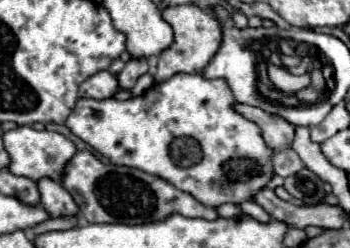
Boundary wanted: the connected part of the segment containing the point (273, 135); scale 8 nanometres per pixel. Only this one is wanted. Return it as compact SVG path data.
M235 103L233 105L237 109L237 113L241 113L245 119L257 123L263 131L263 139L269 147L273 149L283 149L283 147L289 147L291 141L293 141L293 125L287 123L283 117L277 117L277 115L271 115L271 113L265 113L263 109L257 109L257 107L251 107L251 105L241 105L241 103Z

